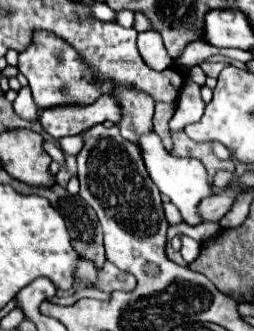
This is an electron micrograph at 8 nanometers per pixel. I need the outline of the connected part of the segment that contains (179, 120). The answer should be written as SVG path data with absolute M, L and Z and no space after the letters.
M190 78L184 80L184 86L182 86L182 92L180 92L180 108L176 110L174 118L170 120L170 126L172 126L172 132L174 130L180 130L184 128L184 124L194 124L202 118L204 114L204 100L200 96L200 86L196 82L192 82Z

